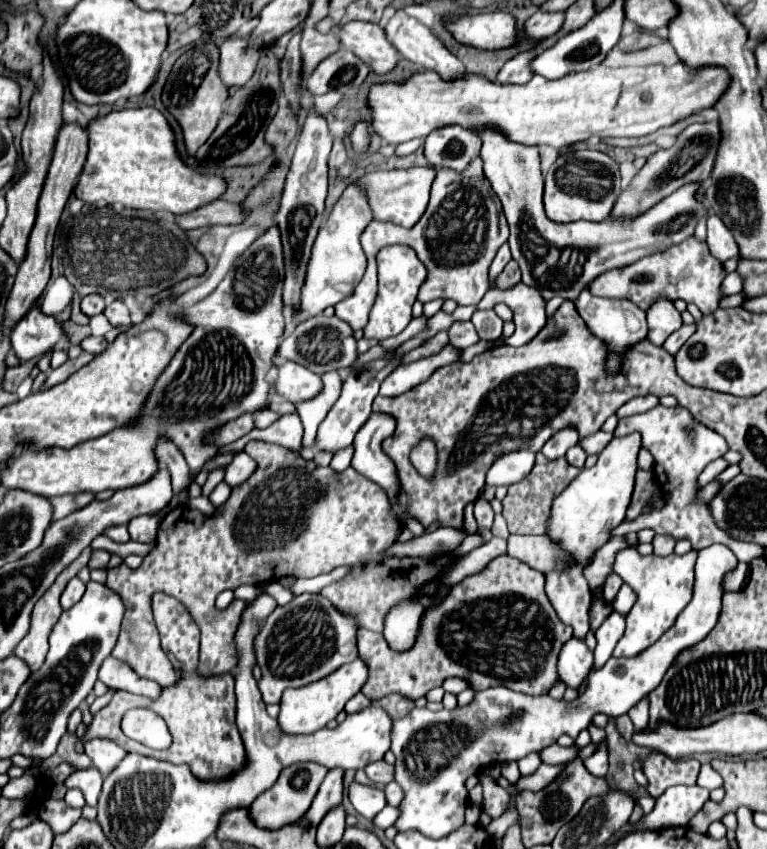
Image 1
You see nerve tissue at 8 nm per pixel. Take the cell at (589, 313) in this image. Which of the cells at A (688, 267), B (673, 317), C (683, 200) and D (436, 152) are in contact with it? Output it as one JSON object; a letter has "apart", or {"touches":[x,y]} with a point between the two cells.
{"A":{"touches":[617,298]},"B":{"touches":[646,324]},"C":{"touches":[581,292]},"D":"apart"}

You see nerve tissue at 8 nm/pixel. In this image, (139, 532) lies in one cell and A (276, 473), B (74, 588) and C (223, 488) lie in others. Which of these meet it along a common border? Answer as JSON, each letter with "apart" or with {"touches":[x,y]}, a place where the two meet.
{"A":{"touches":[157,529]},"B":"apart","C":"apart"}

